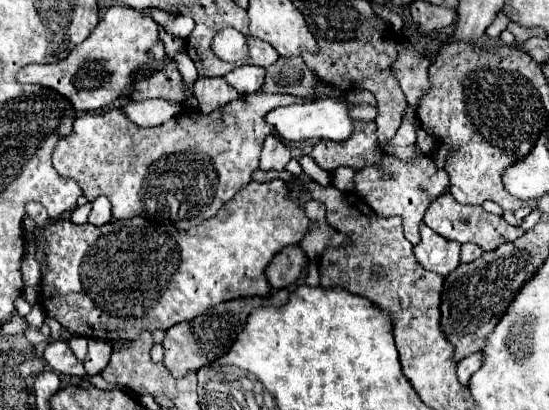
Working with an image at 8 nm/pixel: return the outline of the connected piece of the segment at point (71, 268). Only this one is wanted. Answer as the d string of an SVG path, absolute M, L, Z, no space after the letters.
M272 180L266 184L250 182L218 214L186 232L174 226L160 226L146 218L114 220L104 226L74 224L70 220L54 220L46 224L44 236L48 240L46 258L48 274L42 286L42 306L48 316L56 318L66 330L78 336L92 336L104 342L134 340L142 332L156 328L168 330L174 324L192 320L204 314L210 306L240 298L240 296L268 296L270 284L266 280L266 266L286 246L300 244L314 222L292 200L286 182Z

